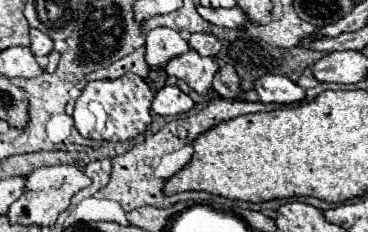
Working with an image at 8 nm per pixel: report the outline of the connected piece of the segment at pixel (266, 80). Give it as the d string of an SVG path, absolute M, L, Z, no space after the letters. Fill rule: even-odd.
M264 75L256 79L254 91L262 103L298 103L306 97L304 89L284 75Z

